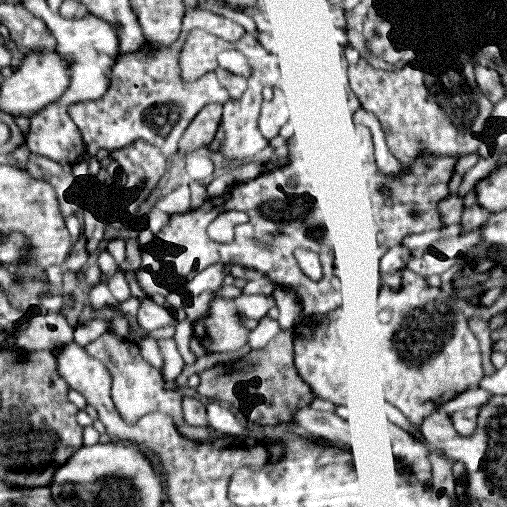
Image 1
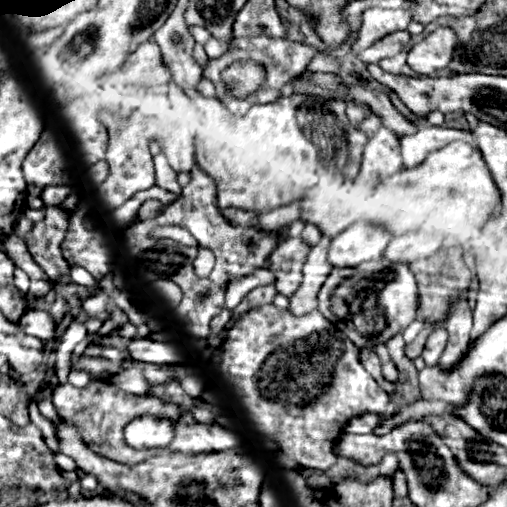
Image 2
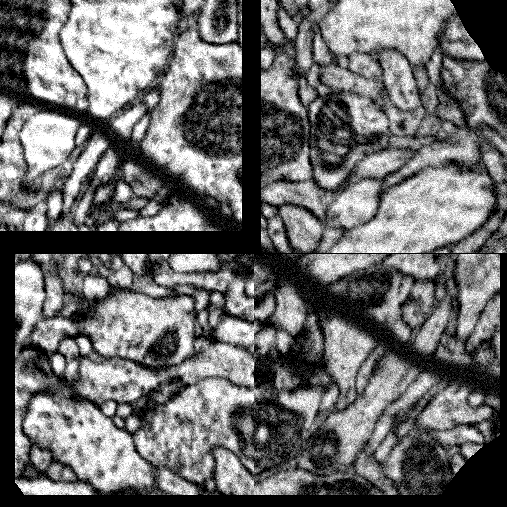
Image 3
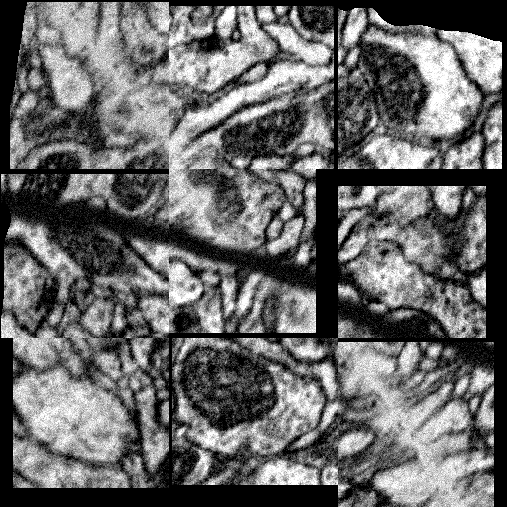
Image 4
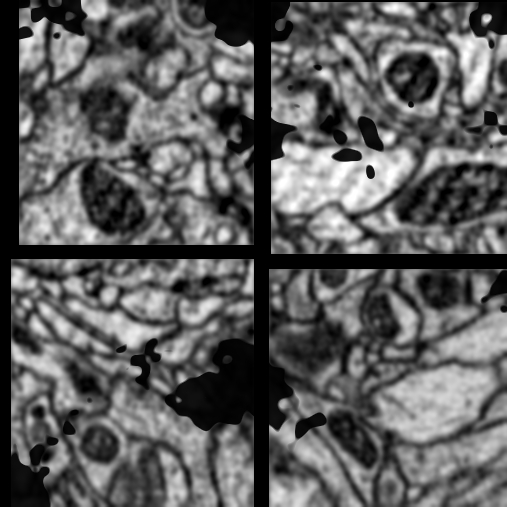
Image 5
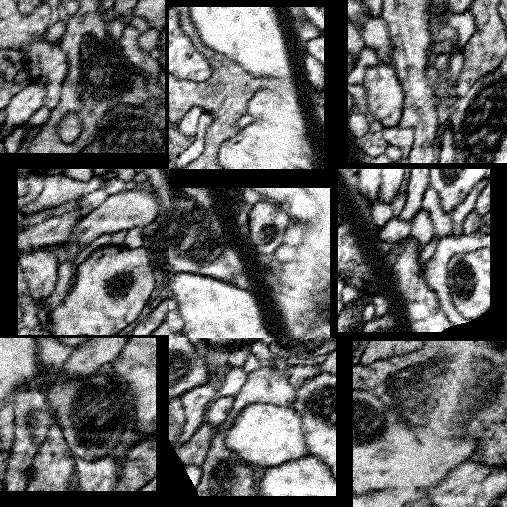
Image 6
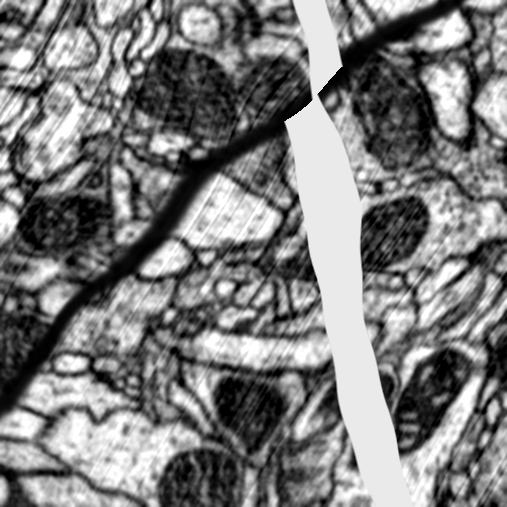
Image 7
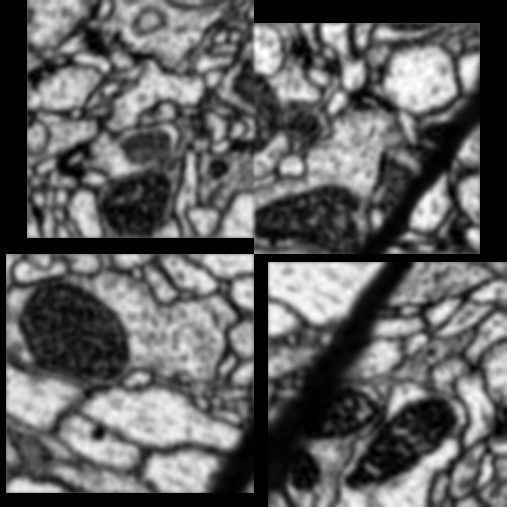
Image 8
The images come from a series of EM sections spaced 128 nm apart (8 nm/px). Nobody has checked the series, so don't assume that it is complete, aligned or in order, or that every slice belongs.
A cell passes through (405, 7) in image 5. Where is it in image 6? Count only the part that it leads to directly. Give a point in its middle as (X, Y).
(128, 209)

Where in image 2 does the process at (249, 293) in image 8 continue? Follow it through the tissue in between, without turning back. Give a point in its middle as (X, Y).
(359, 244)

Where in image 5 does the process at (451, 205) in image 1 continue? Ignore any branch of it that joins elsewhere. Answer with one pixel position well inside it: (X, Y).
(299, 308)

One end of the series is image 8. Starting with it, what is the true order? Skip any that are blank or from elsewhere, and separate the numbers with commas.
8, 7, 6, 5, 4, 3, 2, 1

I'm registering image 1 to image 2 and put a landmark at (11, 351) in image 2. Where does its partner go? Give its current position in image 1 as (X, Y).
(55, 294)

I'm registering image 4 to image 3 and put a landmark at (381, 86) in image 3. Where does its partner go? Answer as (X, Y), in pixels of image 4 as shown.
(109, 341)

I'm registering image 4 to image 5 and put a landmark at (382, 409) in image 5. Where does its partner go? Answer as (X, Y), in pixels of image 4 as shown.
(158, 444)

